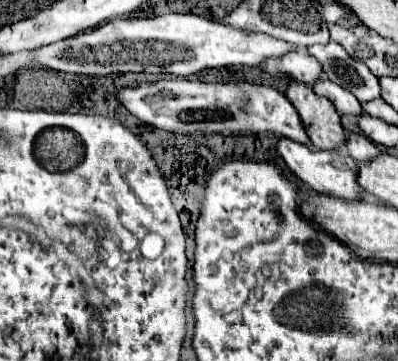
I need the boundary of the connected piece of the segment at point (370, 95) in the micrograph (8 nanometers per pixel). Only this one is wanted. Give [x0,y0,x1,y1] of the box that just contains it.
[307,42,381,102]

